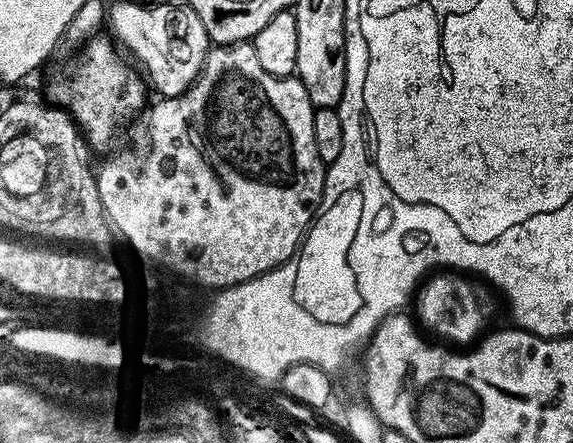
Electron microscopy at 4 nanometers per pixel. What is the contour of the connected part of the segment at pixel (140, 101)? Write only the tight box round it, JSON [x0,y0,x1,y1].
[48,33,146,149]

